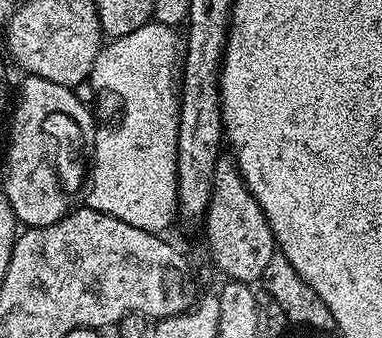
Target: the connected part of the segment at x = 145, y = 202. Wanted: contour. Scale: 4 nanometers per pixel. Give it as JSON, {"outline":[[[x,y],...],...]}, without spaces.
{"outline":[[[154,20],[135,28],[135,32],[127,32],[127,36],[106,41],[102,45],[99,56],[93,65],[93,71],[89,73],[88,81],[110,90],[115,97],[121,98],[121,119],[117,126],[109,126],[106,130],[98,129],[93,139],[93,157],[91,159],[91,185],[88,187],[89,194],[88,209],[98,210],[107,216],[115,216],[115,220],[123,220],[123,224],[131,224],[131,228],[143,228],[152,234],[161,234],[172,224],[173,218],[178,217],[177,212],[177,137],[179,136],[179,108],[181,99],[179,97],[179,67],[183,62],[183,42],[178,31],[172,26],[164,26]]]}

